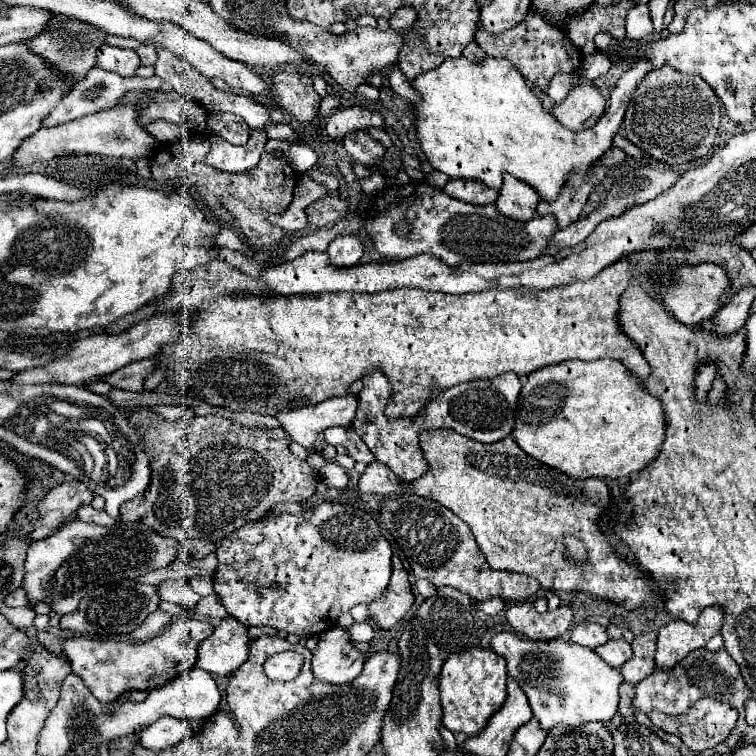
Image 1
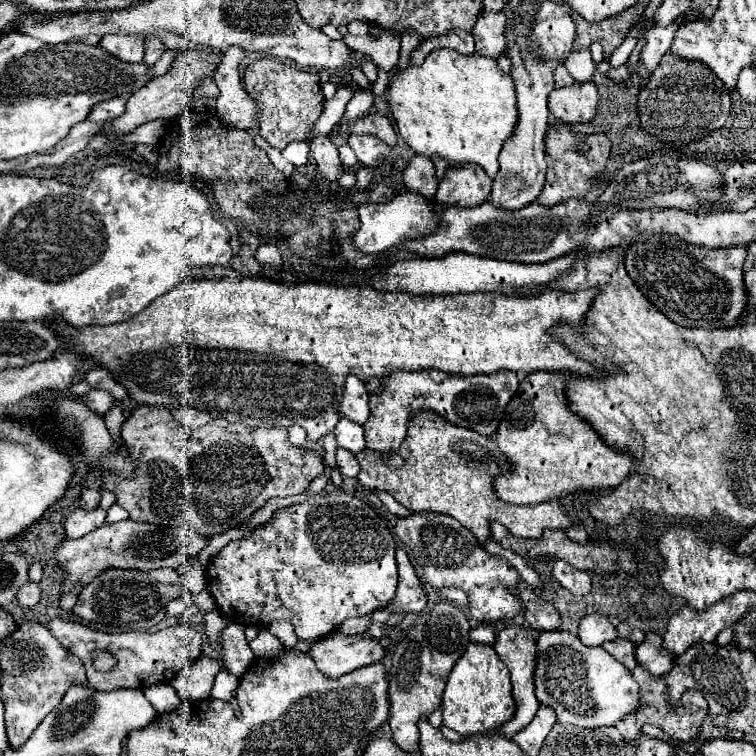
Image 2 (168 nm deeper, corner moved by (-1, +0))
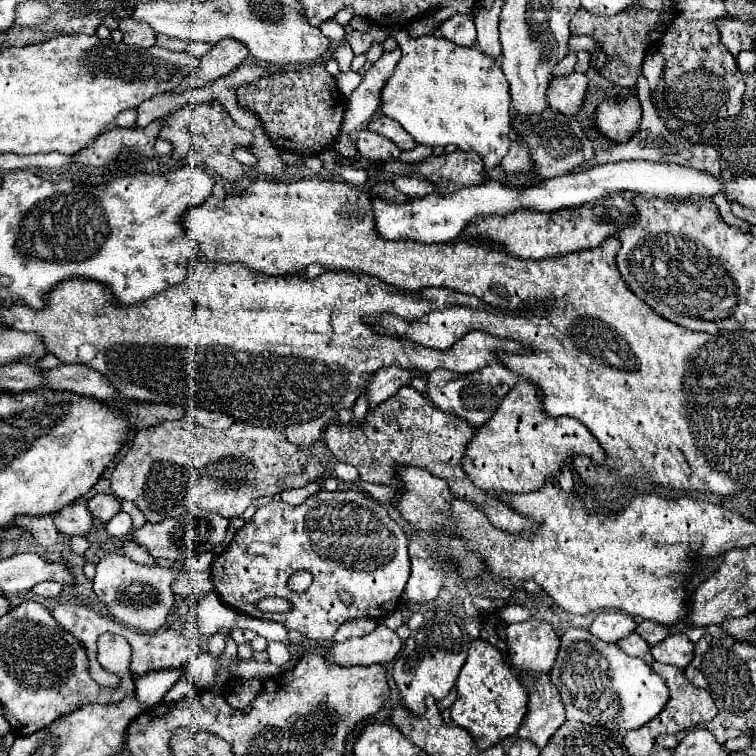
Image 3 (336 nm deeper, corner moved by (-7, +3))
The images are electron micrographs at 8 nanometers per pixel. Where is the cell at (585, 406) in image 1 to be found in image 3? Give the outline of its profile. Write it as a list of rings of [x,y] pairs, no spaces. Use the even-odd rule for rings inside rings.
[[[521,381],[515,385],[515,389],[509,391],[509,395],[499,405],[497,413],[479,429],[475,429],[473,439],[467,445],[467,457],[463,461],[467,477],[483,489],[491,493],[531,493],[535,489],[541,489],[545,485],[547,477],[557,477],[561,473],[561,467],[573,457],[589,457],[593,465],[605,463],[605,451],[601,449],[599,441],[591,435],[591,431],[581,425],[577,419],[571,417],[551,417],[543,411],[543,393],[537,385],[531,381]]]

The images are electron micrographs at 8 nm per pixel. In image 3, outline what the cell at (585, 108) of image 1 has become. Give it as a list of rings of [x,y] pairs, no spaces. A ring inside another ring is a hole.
[[[571,73],[569,77],[553,77],[547,93],[549,105],[563,115],[577,115],[583,107],[589,79],[585,73]]]

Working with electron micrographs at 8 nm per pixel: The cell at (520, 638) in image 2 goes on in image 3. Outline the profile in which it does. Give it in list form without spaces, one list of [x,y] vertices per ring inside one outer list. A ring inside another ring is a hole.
[[[529,619],[507,625],[507,663],[529,689],[535,677],[549,673],[557,657],[557,635],[549,623]]]

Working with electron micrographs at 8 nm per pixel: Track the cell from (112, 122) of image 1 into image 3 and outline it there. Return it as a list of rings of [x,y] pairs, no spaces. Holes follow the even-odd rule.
[[[227,37],[227,39],[219,41],[219,45],[213,45],[211,51],[207,51],[201,57],[197,71],[191,77],[185,77],[181,81],[181,85],[171,89],[171,93],[183,93],[193,87],[205,87],[205,85],[229,75],[233,69],[237,69],[245,61],[247,55],[249,55],[249,51],[245,49],[245,45]]]

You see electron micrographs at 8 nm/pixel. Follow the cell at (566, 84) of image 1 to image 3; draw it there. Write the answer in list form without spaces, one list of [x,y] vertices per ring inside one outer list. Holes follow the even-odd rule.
[[[569,53],[563,61],[559,61],[559,63],[557,63],[557,67],[555,67],[553,75],[555,75],[555,77],[567,77],[567,75],[571,75],[571,73],[573,73],[573,69],[575,69],[575,63],[577,63],[575,53]]]

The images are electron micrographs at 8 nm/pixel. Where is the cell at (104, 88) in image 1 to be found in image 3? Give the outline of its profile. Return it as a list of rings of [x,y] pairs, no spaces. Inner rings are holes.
[[[125,109],[117,115],[115,119],[115,125],[117,127],[133,127],[135,125],[135,117],[137,117],[137,111],[135,109]]]

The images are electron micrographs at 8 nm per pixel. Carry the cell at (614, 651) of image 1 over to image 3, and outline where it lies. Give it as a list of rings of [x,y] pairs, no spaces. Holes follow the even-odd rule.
[[[631,633],[631,635],[623,637],[623,639],[619,639],[617,645],[619,645],[627,655],[633,655],[633,657],[643,659],[647,665],[653,663],[653,657],[651,657],[651,651],[649,651],[651,647],[649,647],[647,641],[645,641],[643,637],[639,637],[637,633]]]

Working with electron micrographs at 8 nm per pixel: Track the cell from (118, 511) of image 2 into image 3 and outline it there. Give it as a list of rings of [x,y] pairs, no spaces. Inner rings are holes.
[[[119,511],[119,513],[105,525],[105,529],[107,529],[111,535],[115,535],[115,537],[123,537],[123,535],[129,533],[129,529],[131,529],[131,517],[129,517],[127,513]]]

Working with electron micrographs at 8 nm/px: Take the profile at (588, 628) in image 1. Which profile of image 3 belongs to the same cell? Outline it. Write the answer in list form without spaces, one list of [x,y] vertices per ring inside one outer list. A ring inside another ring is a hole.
[[[601,611],[593,619],[589,631],[605,643],[617,643],[621,637],[633,633],[635,627],[637,623],[633,621],[633,617],[623,611]]]

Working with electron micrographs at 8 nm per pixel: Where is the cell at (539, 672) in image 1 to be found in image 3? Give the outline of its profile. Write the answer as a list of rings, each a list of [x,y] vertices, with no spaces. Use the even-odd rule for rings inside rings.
[[[567,629],[559,637],[559,653],[549,671],[557,685],[569,721],[581,721],[597,731],[631,731],[655,718],[665,707],[669,691],[665,681],[641,659],[625,655],[617,643],[603,643],[587,629]]]

